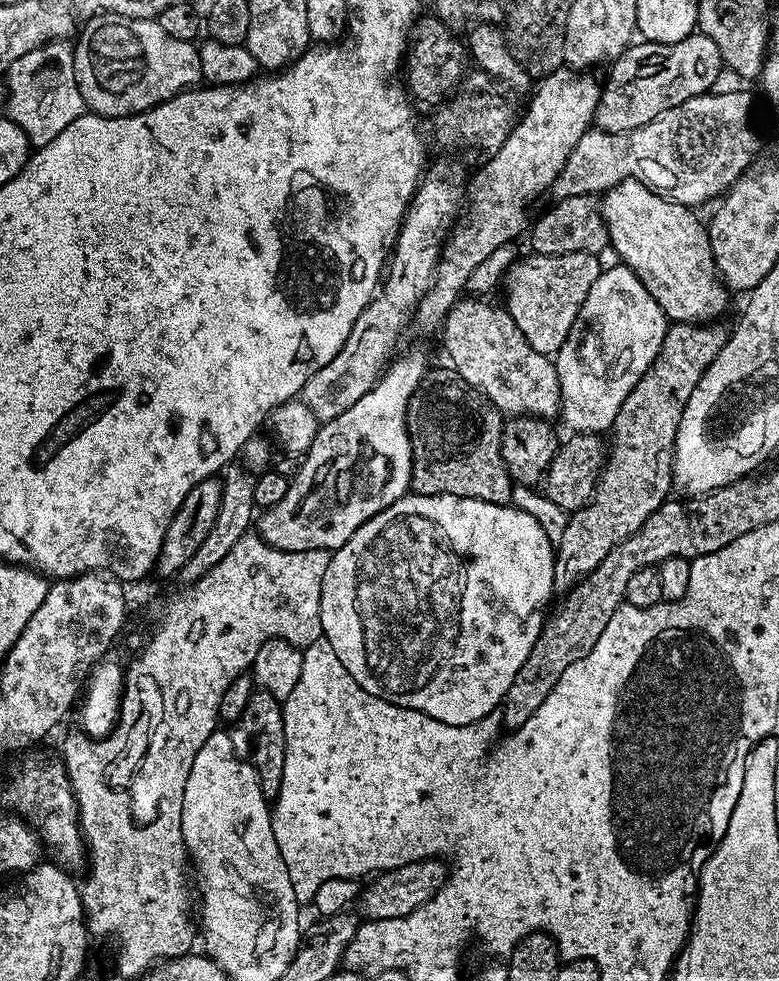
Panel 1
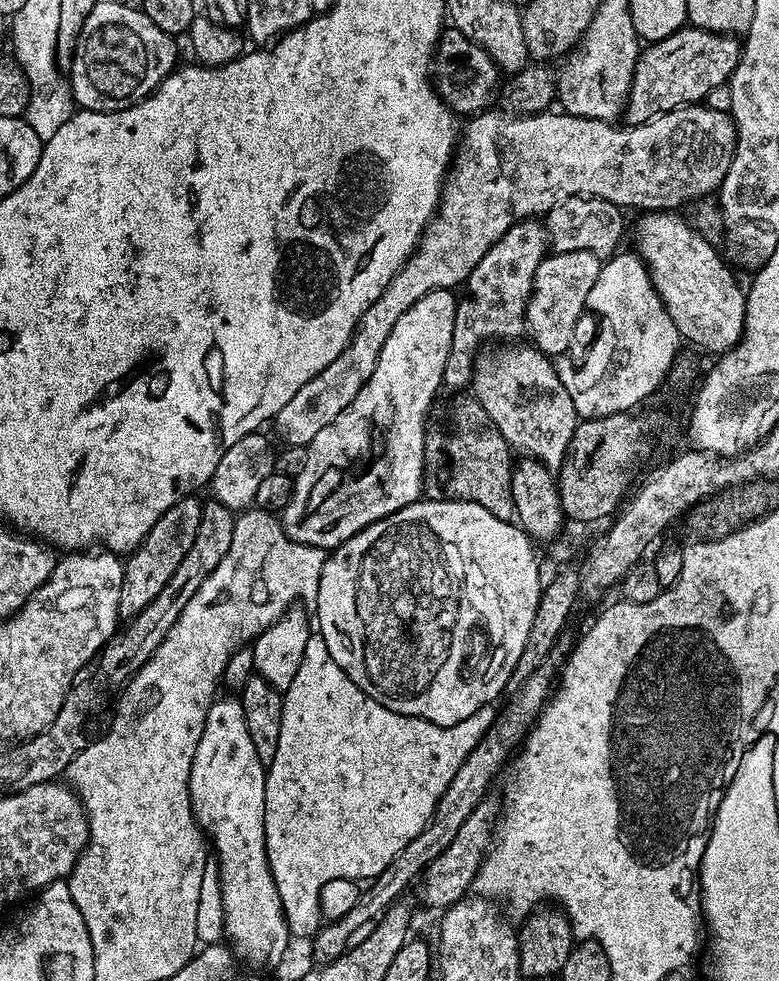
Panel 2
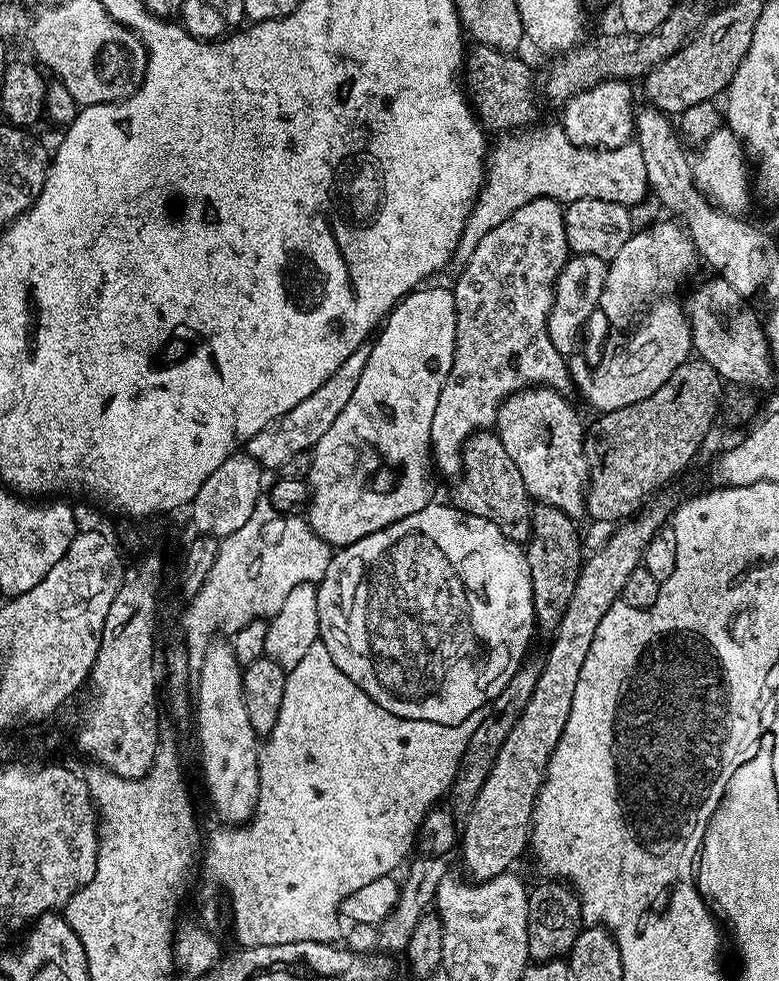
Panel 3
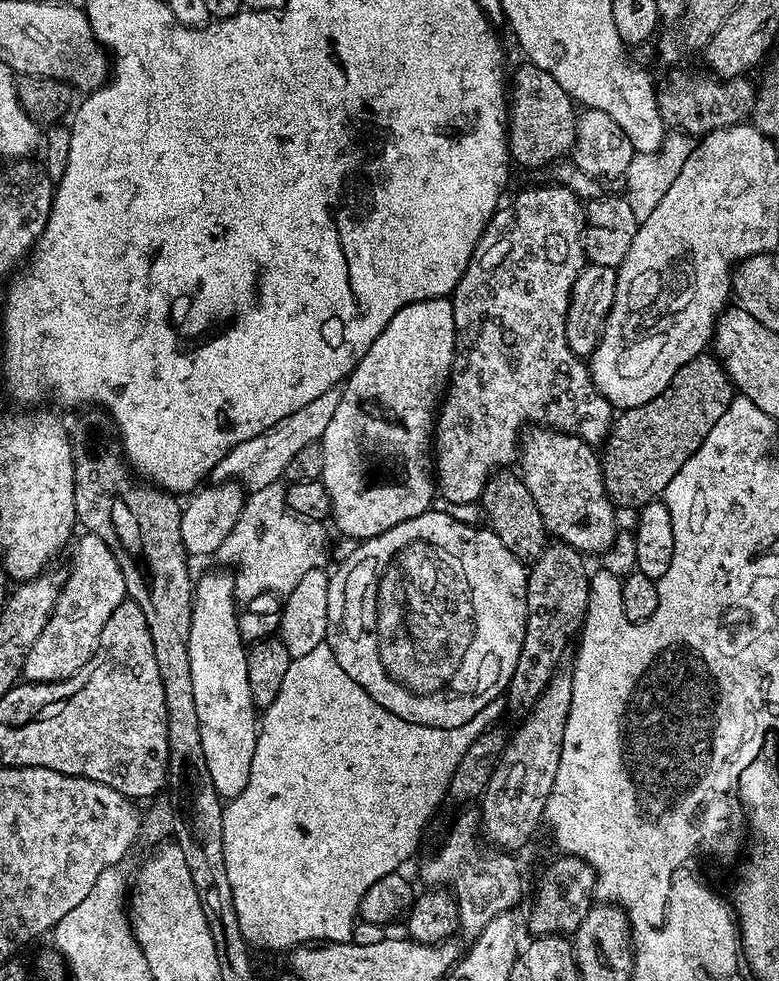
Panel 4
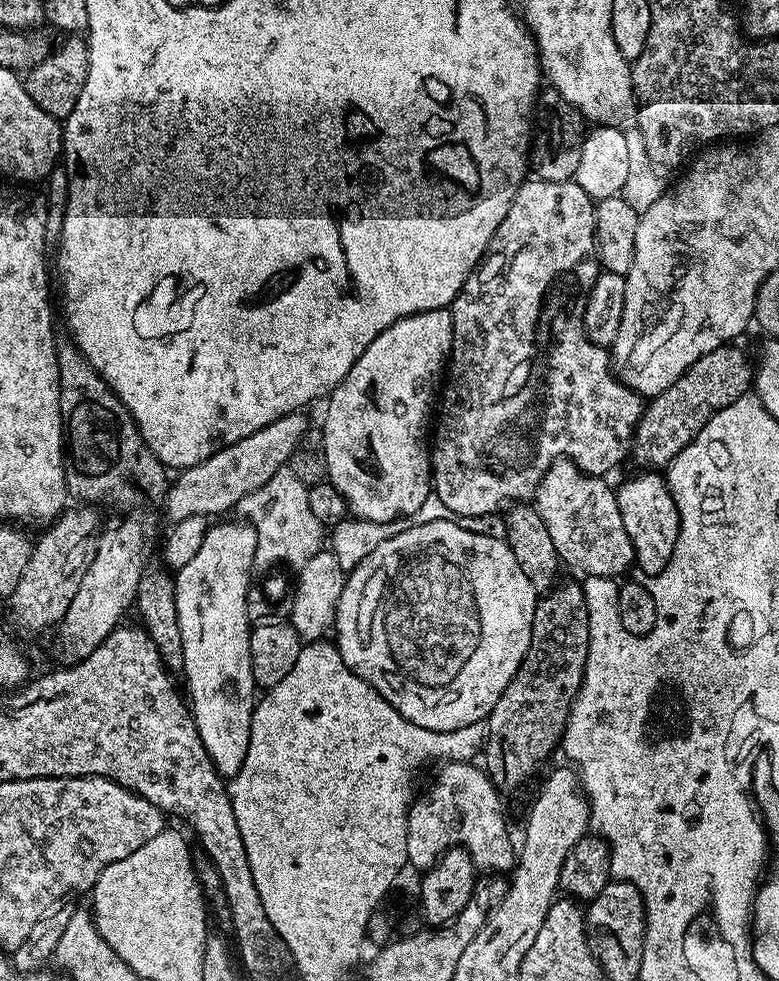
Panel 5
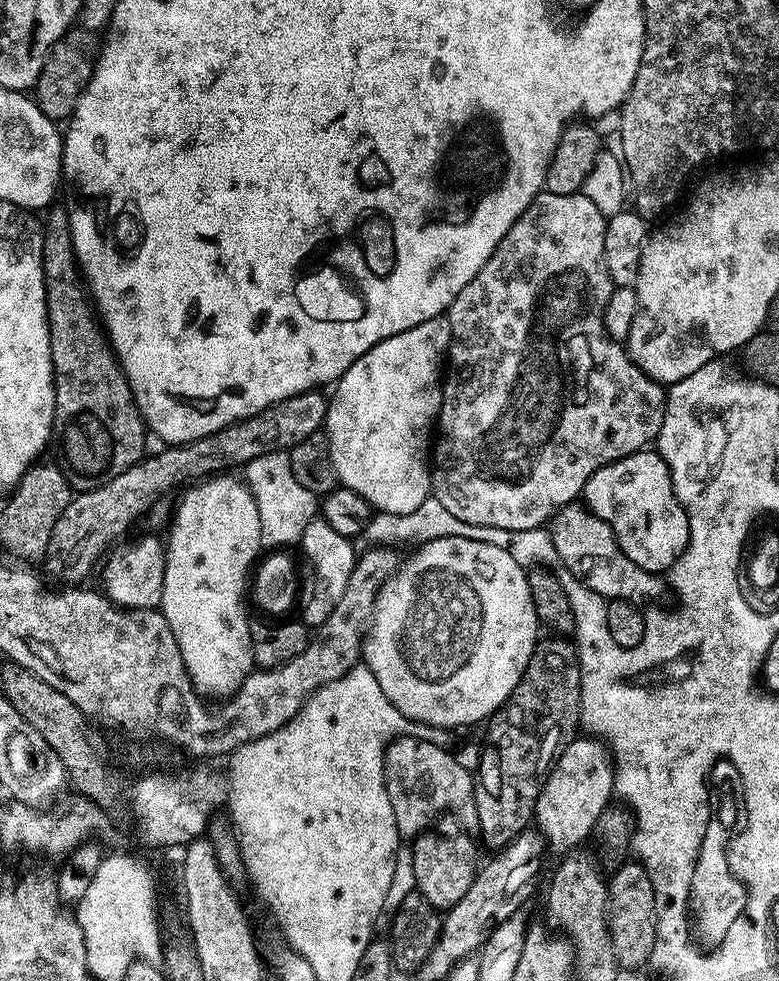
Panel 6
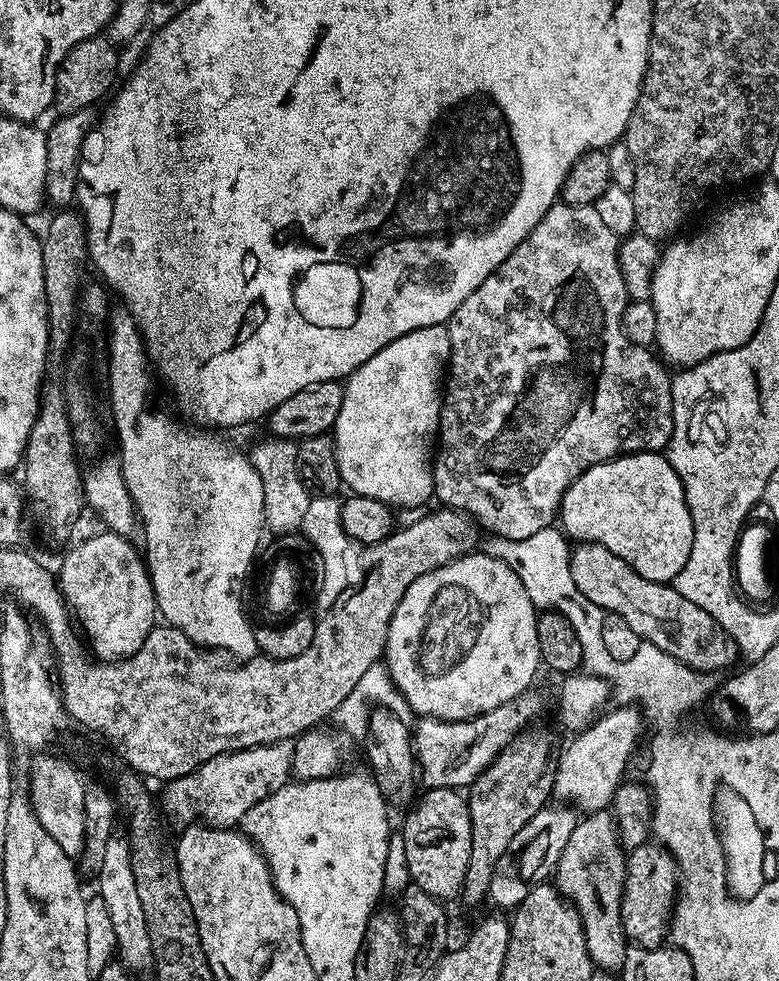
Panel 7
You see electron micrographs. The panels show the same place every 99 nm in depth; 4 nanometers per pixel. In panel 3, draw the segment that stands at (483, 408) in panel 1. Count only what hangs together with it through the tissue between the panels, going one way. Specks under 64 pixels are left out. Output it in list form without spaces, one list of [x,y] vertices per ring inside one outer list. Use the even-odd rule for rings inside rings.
[[[495,431],[475,432],[467,442],[460,455],[462,471],[452,488],[450,503],[452,507],[468,513],[470,516],[486,518],[494,522],[516,544],[523,545],[532,534],[532,510],[534,501],[526,490],[526,482],[522,482],[522,474],[518,474],[518,466],[510,454],[506,454],[506,446],[502,446],[500,437]]]

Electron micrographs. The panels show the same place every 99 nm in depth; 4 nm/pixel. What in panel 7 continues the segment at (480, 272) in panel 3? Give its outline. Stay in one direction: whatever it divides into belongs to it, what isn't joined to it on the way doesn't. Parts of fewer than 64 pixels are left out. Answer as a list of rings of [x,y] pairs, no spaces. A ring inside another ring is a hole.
[[[557,202],[553,204],[551,210],[536,223],[534,230],[530,230],[528,237],[514,249],[510,254],[510,258],[506,258],[506,262],[502,262],[502,266],[498,266],[498,270],[494,270],[494,274],[490,274],[490,278],[486,278],[486,282],[482,282],[482,286],[478,286],[478,290],[474,290],[474,294],[470,294],[470,298],[466,298],[466,302],[462,302],[462,306],[458,306],[458,310],[454,310],[454,314],[448,319],[446,327],[448,330],[448,337],[450,338],[450,346],[452,347],[452,359],[449,360],[446,369],[446,387],[442,392],[442,403],[440,406],[438,447],[434,452],[434,463],[432,466],[434,496],[437,501],[441,501],[439,502],[441,505],[464,513],[465,516],[474,520],[481,529],[485,530],[485,528],[489,528],[487,531],[493,536],[501,536],[504,539],[524,539],[530,538],[530,534],[538,534],[538,530],[553,527],[554,521],[557,519],[560,510],[560,503],[564,500],[564,491],[566,491],[583,472],[590,470],[596,464],[601,464],[607,460],[615,460],[618,456],[627,456],[633,452],[660,452],[668,447],[668,443],[672,437],[672,376],[670,375],[669,369],[665,367],[647,347],[635,345],[634,342],[630,342],[629,338],[627,338],[626,334],[623,332],[623,312],[624,308],[630,303],[630,299],[627,294],[626,286],[623,284],[622,272],[619,269],[619,252],[617,250],[617,245],[617,236],[612,233],[610,226],[606,226],[606,222],[602,222],[602,218],[598,214],[596,207],[591,204],[574,206],[573,204]]]

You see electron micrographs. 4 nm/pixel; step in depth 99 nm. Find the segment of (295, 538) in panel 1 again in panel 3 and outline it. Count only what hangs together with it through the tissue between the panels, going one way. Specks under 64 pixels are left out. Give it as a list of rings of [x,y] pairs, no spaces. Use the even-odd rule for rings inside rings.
[[[451,291],[412,292],[392,313],[376,341],[368,348],[366,370],[358,378],[358,386],[346,410],[338,414],[334,426],[322,434],[312,452],[312,471],[307,476],[310,499],[306,519],[333,549],[339,550],[358,542],[394,522],[401,516],[418,514],[433,503],[432,443],[430,422],[438,407],[438,394],[446,386],[456,349],[456,307]]]

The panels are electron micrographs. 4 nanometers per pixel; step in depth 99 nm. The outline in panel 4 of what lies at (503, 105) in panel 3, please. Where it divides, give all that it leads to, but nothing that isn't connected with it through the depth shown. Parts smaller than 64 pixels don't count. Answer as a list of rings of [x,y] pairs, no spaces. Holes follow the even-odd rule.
[[[527,62],[516,73],[510,76],[510,91],[506,96],[506,127],[508,130],[508,154],[513,161],[516,160],[524,168],[544,168],[563,161],[576,147],[576,117],[577,105],[572,97],[538,66]]]

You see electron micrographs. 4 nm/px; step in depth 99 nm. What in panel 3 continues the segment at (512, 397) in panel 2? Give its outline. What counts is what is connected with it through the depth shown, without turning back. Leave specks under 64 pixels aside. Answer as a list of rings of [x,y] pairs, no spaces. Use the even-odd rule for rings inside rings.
[[[523,388],[520,392],[506,397],[500,405],[494,431],[500,437],[502,446],[506,446],[506,454],[510,454],[514,466],[518,466],[518,474],[522,474],[522,482],[526,482],[526,490],[533,501],[549,504],[562,510],[562,514],[580,518],[580,515],[583,517],[586,512],[584,494],[588,491],[588,467],[584,457],[586,424],[585,421],[580,421],[579,414],[566,400],[568,399],[552,388]]]

